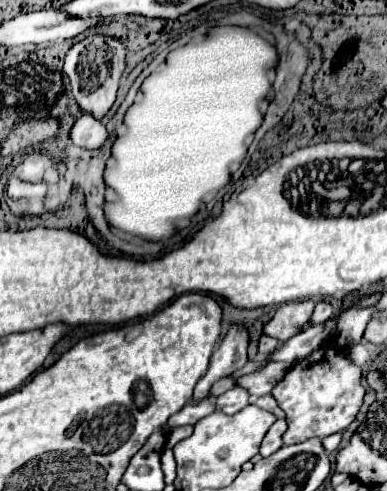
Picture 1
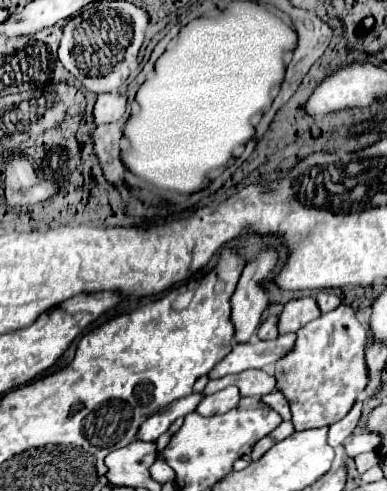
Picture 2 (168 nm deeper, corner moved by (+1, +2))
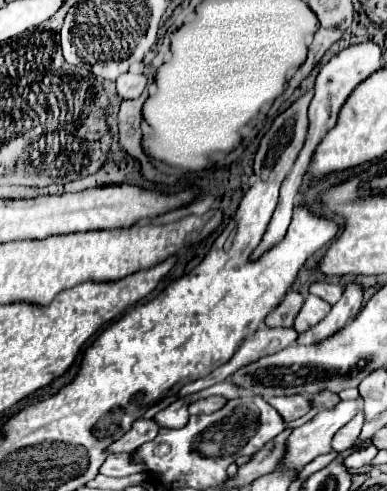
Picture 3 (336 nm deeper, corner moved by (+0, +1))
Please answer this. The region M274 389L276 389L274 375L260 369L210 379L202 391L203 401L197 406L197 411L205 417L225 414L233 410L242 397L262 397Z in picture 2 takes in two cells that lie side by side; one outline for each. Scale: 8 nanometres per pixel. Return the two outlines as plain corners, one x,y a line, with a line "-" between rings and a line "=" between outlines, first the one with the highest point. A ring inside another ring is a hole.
253,369
240,374
227,375
220,379
210,379
202,393
211,395
230,385
237,386
242,397
262,397
276,389
274,375
265,370
=
230,385
220,390
220,392
204,395
203,401
197,406
197,411
205,417
225,414
233,410
233,407
239,404
241,398
239,388

